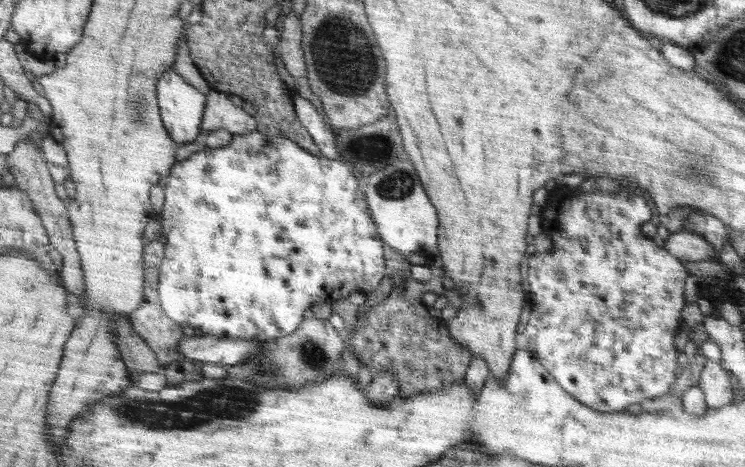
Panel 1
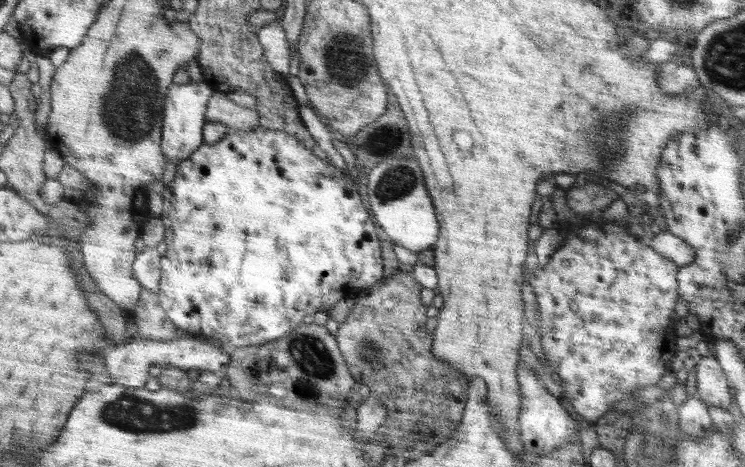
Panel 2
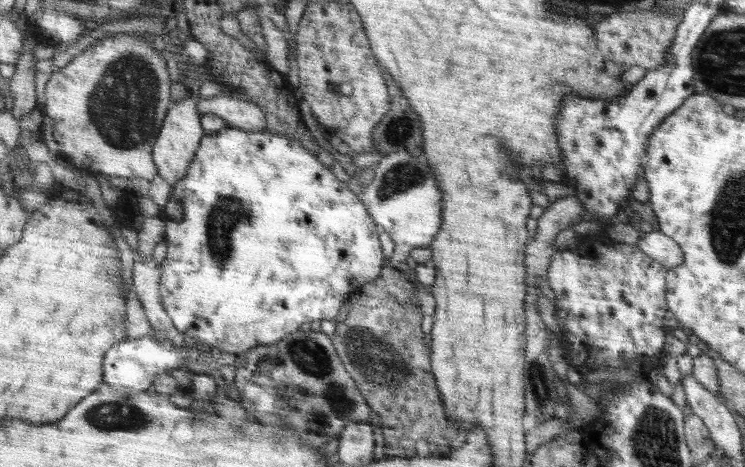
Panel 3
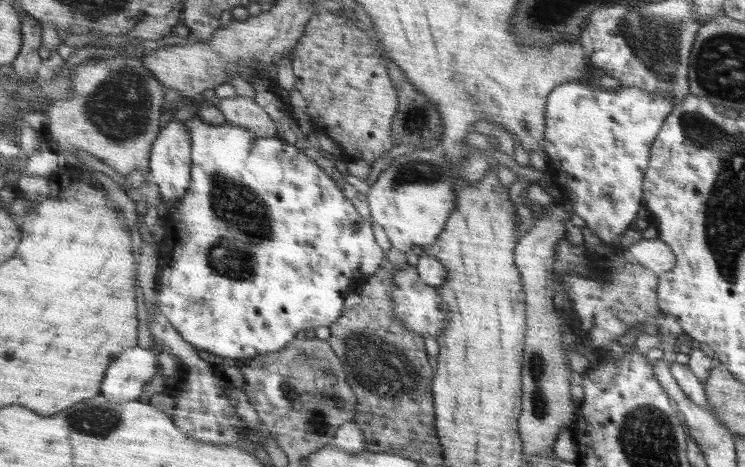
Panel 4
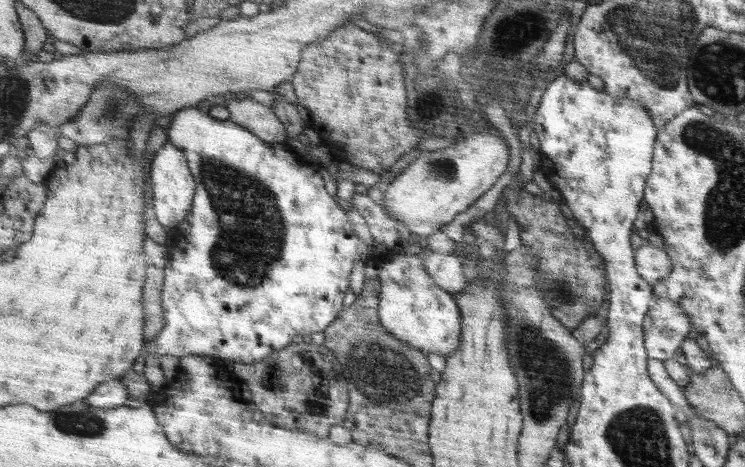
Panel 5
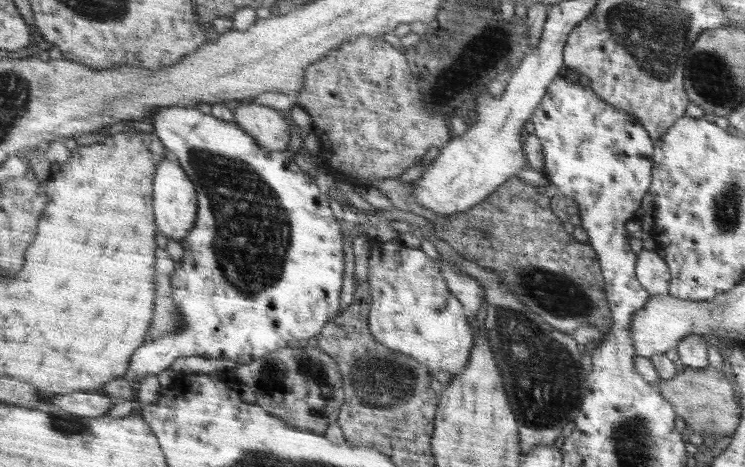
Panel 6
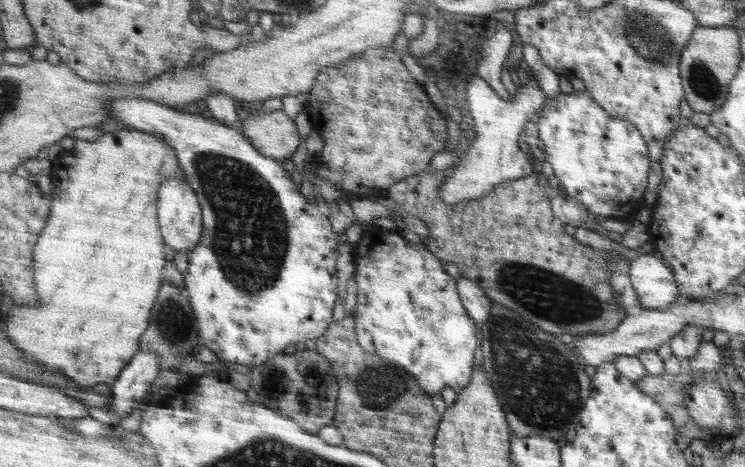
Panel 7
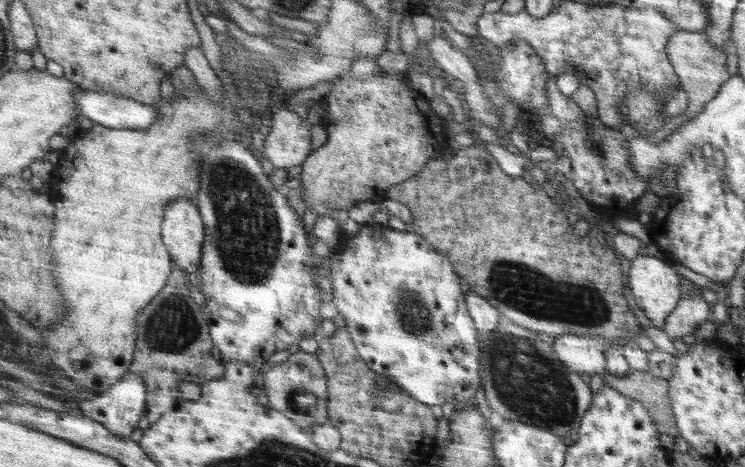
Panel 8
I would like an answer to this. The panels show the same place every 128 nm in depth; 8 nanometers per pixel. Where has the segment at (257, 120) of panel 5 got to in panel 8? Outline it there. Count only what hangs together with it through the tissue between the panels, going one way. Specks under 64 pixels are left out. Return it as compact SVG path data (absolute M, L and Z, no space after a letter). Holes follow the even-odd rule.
M291 109L272 115L272 128L264 143L264 157L273 168L299 166L310 154L310 130Z

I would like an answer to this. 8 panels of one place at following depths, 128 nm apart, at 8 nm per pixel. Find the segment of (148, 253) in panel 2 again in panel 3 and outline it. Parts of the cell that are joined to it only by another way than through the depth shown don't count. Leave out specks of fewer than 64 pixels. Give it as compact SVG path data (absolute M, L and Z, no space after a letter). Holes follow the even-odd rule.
M137 257L134 264L135 290L142 299L147 315L154 329L167 334L168 343L185 346L183 334L173 326L172 317L166 310L161 293L162 262L156 258Z

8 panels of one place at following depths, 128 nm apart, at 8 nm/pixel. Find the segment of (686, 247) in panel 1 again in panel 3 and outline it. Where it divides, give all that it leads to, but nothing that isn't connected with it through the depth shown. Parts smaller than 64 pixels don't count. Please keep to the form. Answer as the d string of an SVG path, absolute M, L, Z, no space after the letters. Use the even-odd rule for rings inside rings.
M653 230L643 234L636 245L644 254L650 255L669 270L680 266L685 257L684 250L679 243L660 231Z

